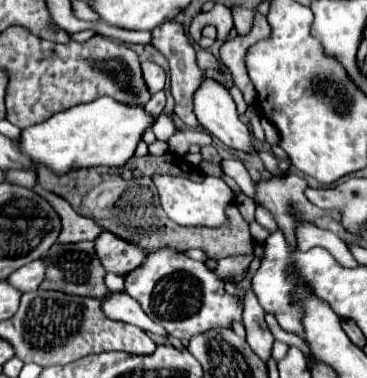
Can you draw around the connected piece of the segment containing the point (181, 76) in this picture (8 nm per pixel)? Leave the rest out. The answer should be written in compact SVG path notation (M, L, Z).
M168 21L168 23L162 23L160 27L152 29L152 47L158 49L162 55L166 55L168 63L170 63L170 81L172 81L172 95L176 99L176 107L174 107L174 113L188 125L188 127L198 127L198 119L192 111L192 97L196 93L196 89L202 85L204 81L204 73L202 69L198 67L196 63L196 47L192 47L192 43L188 41L184 29L180 23L174 23L174 21Z

